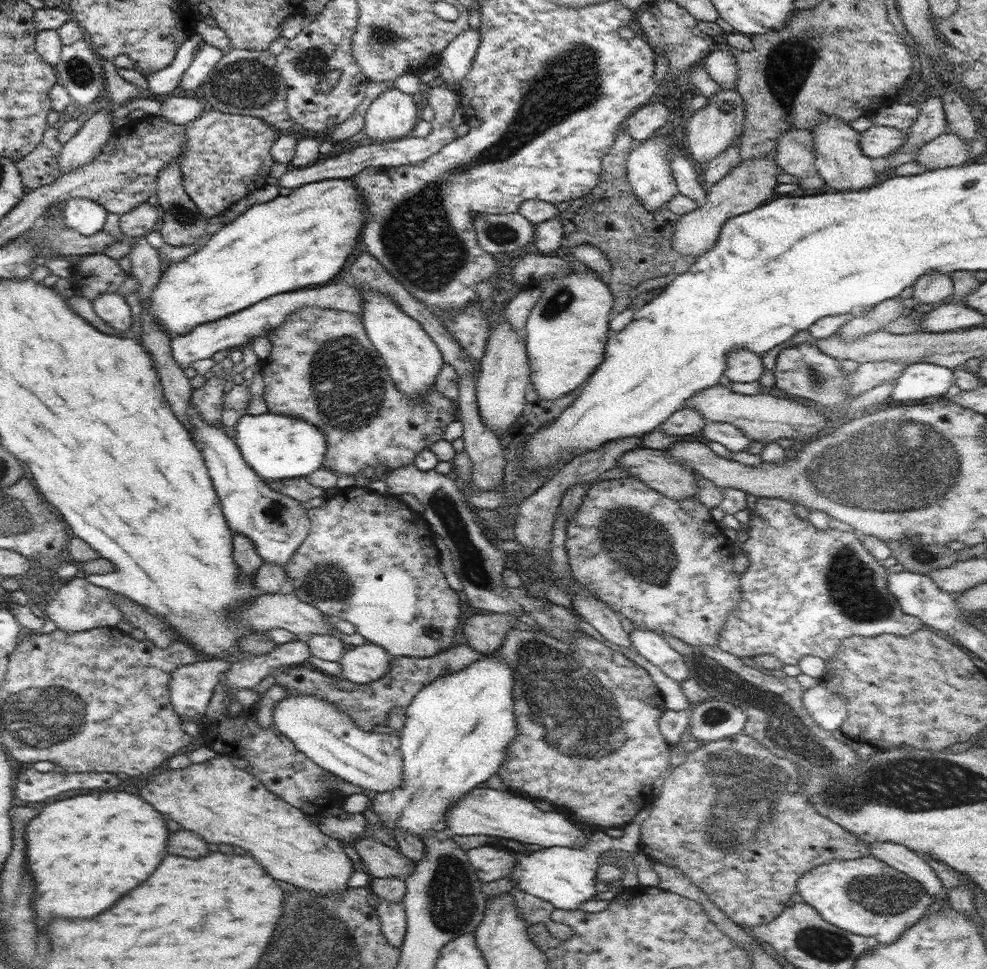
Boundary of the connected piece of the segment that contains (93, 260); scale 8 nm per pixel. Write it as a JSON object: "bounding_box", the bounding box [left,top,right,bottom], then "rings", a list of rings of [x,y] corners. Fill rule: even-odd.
{"bounding_box":[72,253,128,302],"rings":[[[102,253],[86,255],[82,262],[74,265],[72,272],[74,288],[90,302],[102,293],[116,293],[128,278],[117,260]]]}

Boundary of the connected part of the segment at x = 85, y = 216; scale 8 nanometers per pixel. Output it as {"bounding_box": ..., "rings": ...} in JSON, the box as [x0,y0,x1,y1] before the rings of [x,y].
{"bounding_box":[62,197,108,236],"rings":[[[70,197],[66,199],[66,207],[62,213],[66,226],[83,235],[92,236],[102,231],[108,211],[94,200]]]}

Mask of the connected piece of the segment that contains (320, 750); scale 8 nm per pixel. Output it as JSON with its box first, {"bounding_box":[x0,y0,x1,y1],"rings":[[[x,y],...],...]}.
{"bounding_box":[272,693,404,793],"rings":[[[310,693],[300,695],[287,695],[280,700],[272,712],[276,730],[283,736],[292,740],[295,747],[312,759],[318,766],[324,768],[332,775],[350,784],[362,786],[376,793],[392,792],[402,786],[402,774],[404,774],[403,756],[400,750],[399,738],[394,734],[378,734],[378,732],[365,732],[351,720],[346,711],[340,707]]]}

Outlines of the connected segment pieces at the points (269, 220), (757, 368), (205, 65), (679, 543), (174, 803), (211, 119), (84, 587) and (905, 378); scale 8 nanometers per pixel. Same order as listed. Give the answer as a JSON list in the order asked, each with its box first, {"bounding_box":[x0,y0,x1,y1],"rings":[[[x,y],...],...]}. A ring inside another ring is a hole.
[{"bounding_box":[150,179,366,334],"rings":[[[329,179],[304,184],[289,196],[250,205],[244,213],[226,223],[197,251],[181,262],[169,264],[150,293],[150,312],[168,334],[188,334],[194,327],[244,310],[268,296],[298,290],[310,284],[324,284],[342,270],[354,250],[362,220],[366,216],[362,194],[350,179]]]},{"bounding_box":[724,348,765,382],"rings":[[[736,348],[736,352],[728,354],[724,374],[732,382],[754,382],[759,380],[765,370],[762,357],[754,354],[748,348]]]},{"bounding_box":[180,45,223,94],"rings":[[[204,45],[200,47],[190,67],[186,69],[180,79],[180,88],[184,88],[187,94],[191,90],[199,92],[203,82],[208,78],[210,71],[216,66],[223,54],[222,50],[216,46]]]},{"bounding_box":[565,475,742,647],"rings":[[[632,475],[591,484],[582,504],[576,510],[576,514],[572,514],[572,518],[568,520],[567,539],[565,540],[572,575],[585,588],[588,588],[593,596],[606,602],[621,617],[624,616],[624,618],[632,621],[635,628],[653,631],[658,634],[665,633],[684,640],[690,646],[700,647],[714,647],[718,645],[718,636],[722,628],[726,627],[730,614],[742,599],[740,577],[736,570],[734,570],[734,562],[732,561],[732,545],[733,543],[730,539],[720,530],[717,521],[710,515],[710,509],[698,501],[698,497],[692,496],[692,498],[686,498],[686,500],[674,500],[664,496],[660,491],[650,488],[638,477]]]},{"bounding_box":[142,755,354,896],"rings":[[[216,755],[214,759],[202,763],[190,763],[186,768],[166,770],[142,788],[142,798],[152,804],[158,812],[176,820],[184,830],[200,834],[212,844],[234,844],[240,846],[264,866],[268,874],[276,880],[290,882],[302,890],[312,890],[322,896],[338,896],[348,890],[348,880],[354,872],[353,863],[344,852],[340,841],[320,830],[316,823],[294,805],[288,804],[282,797],[275,795],[262,781],[248,770],[232,764],[231,755]]]},{"bounding_box":[179,107,277,216],"rings":[[[209,107],[197,120],[185,125],[187,152],[179,162],[182,183],[185,192],[204,216],[222,215],[232,204],[267,186],[270,167],[275,162],[271,156],[271,147],[277,142],[276,132],[271,127],[255,117],[226,114]]]},{"bounding_box":[45,574,125,633],"rings":[[[80,574],[74,578],[68,579],[68,582],[62,588],[56,590],[56,594],[48,601],[45,619],[54,622],[56,629],[74,633],[97,627],[116,627],[125,617],[115,602],[115,597],[120,594],[112,592],[100,586],[94,586],[86,581],[85,575]]]},{"bounding_box":[890,362,955,400],"rings":[[[927,362],[910,363],[895,380],[890,398],[894,400],[923,400],[943,398],[948,388],[955,384],[951,368]]]}]

